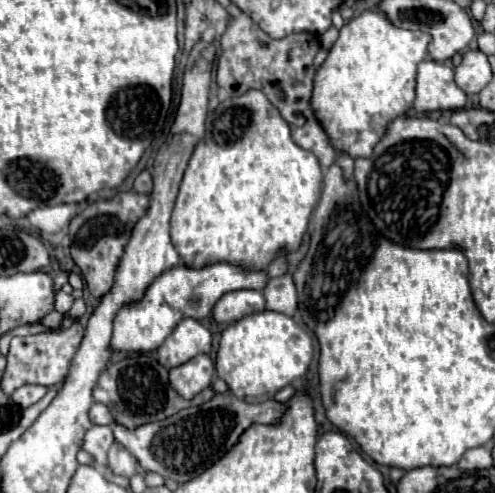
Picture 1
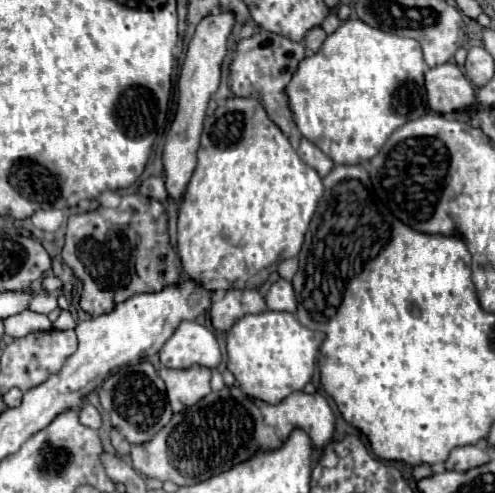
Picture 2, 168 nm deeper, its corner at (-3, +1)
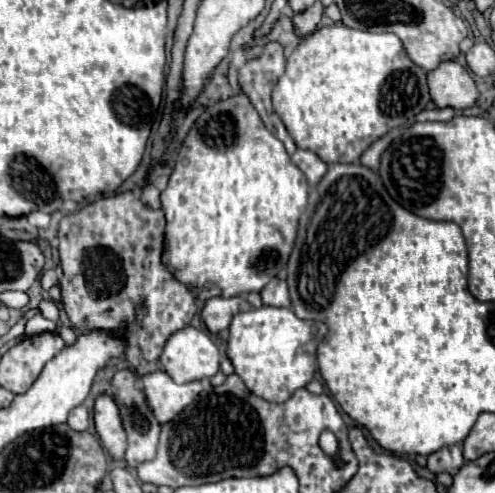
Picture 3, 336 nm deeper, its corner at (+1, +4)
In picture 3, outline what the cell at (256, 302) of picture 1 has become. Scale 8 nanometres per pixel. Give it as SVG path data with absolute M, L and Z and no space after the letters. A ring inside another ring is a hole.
M237 295L237 297L213 297L205 303L203 307L203 321L209 329L209 333L219 333L219 331L225 331L233 319L235 313L241 313L241 311L247 311L251 309L249 301L243 297L243 295Z

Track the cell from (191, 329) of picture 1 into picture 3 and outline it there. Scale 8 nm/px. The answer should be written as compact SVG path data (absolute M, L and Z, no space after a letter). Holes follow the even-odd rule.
M187 325L167 339L159 365L175 383L209 379L219 371L219 349L205 331Z

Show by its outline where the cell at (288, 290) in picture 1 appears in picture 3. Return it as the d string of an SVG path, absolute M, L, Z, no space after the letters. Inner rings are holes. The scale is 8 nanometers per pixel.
M273 277L263 289L261 289L261 297L263 297L263 305L275 305L275 307L289 307L289 291L287 291L287 283L279 277Z

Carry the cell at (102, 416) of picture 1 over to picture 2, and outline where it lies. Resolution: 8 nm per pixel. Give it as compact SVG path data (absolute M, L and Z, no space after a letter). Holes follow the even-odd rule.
M85 404L85 406L83 406L83 410L79 412L79 420L81 420L83 426L93 428L93 430L97 430L97 428L101 426L101 414L99 414L97 408L91 406L91 404Z

